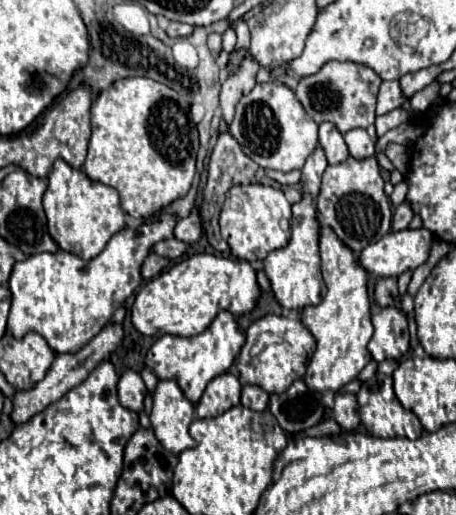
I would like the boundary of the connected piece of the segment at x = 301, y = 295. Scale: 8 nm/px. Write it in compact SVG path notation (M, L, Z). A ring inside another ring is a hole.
M316 147L314 153L306 159L306 165L302 167L302 197L298 203L292 205L292 239L286 247L268 253L268 257L264 259L264 273L272 283L276 301L284 309L302 309L308 305L318 305L324 299L326 287L320 275L320 249L318 249L320 223L316 217L314 199L318 197L320 179L326 165L328 163L322 147Z

